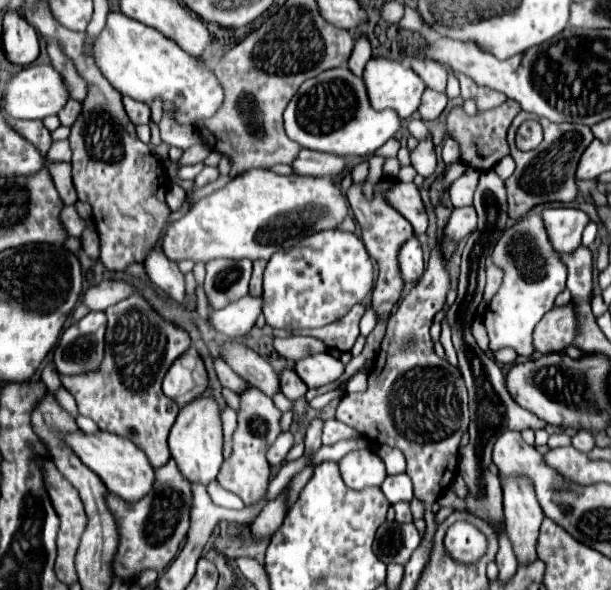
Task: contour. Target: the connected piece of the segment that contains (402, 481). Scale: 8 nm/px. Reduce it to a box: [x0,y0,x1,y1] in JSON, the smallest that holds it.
[382,474,412,504]

